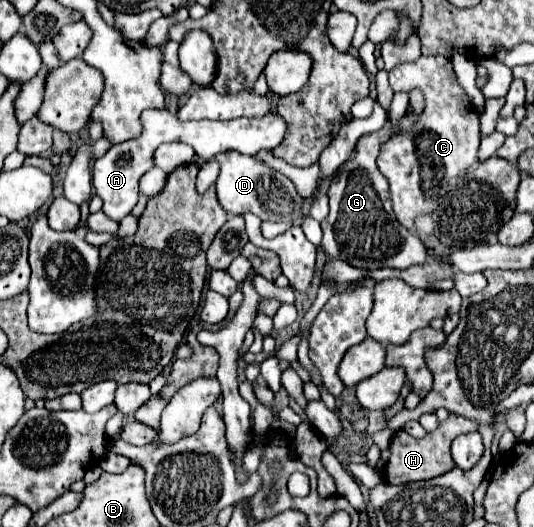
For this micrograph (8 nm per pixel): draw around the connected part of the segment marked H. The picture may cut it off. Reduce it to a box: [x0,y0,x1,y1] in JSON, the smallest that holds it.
[383,413,475,485]

